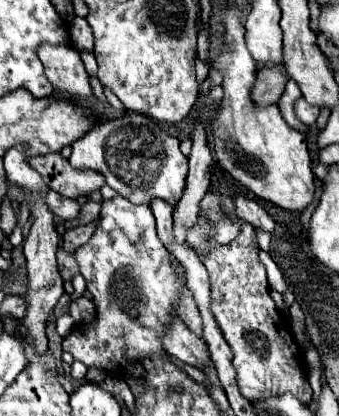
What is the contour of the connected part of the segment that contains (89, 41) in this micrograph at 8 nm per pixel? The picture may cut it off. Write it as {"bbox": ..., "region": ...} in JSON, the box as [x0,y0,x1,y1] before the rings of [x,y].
{"bbox":[70,18,94,52],"region":[[[74,18],[72,26],[70,26],[70,38],[76,44],[76,48],[92,52],[92,48],[94,48],[92,28],[90,28],[90,24],[84,18]]]}

